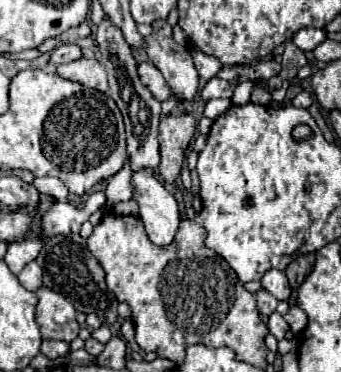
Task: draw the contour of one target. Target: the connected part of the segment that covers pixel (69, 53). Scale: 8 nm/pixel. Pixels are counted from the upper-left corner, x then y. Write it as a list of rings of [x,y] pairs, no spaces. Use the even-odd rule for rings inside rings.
[[[61,44],[51,52],[49,64],[59,66],[59,64],[73,62],[73,60],[79,60],[79,58],[81,58],[81,48],[77,44]]]

